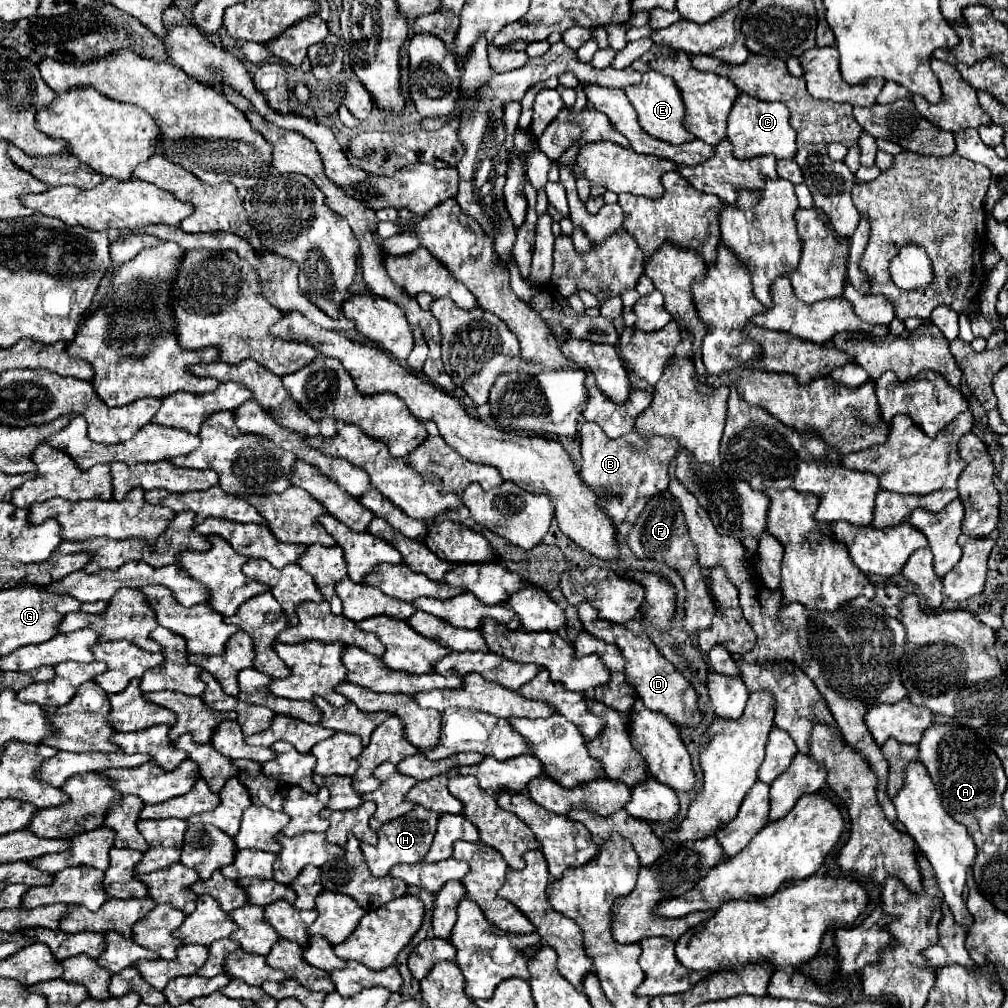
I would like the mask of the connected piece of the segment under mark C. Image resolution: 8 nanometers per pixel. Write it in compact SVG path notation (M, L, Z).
M740 94L728 118L728 140L734 146L736 158L754 158L762 154L774 154L778 160L794 160L796 134L790 128L790 112L782 102L764 102L748 94Z

